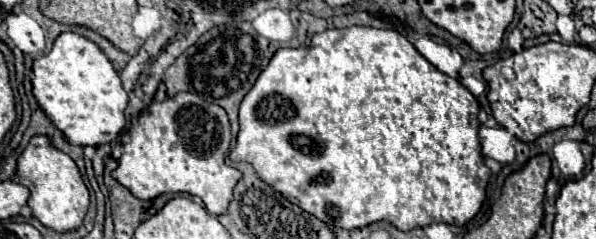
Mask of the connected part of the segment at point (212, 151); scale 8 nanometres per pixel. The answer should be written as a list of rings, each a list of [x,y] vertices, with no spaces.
[[[180,92],[174,98],[166,98],[162,102],[152,100],[152,104],[134,118],[128,134],[130,142],[124,144],[124,152],[112,176],[122,186],[130,188],[134,196],[138,196],[140,200],[152,200],[164,192],[186,192],[192,196],[200,196],[210,214],[226,212],[228,202],[232,200],[232,190],[242,172],[226,164],[226,154],[230,146],[230,122],[226,112],[218,104],[210,104],[190,92]]]

